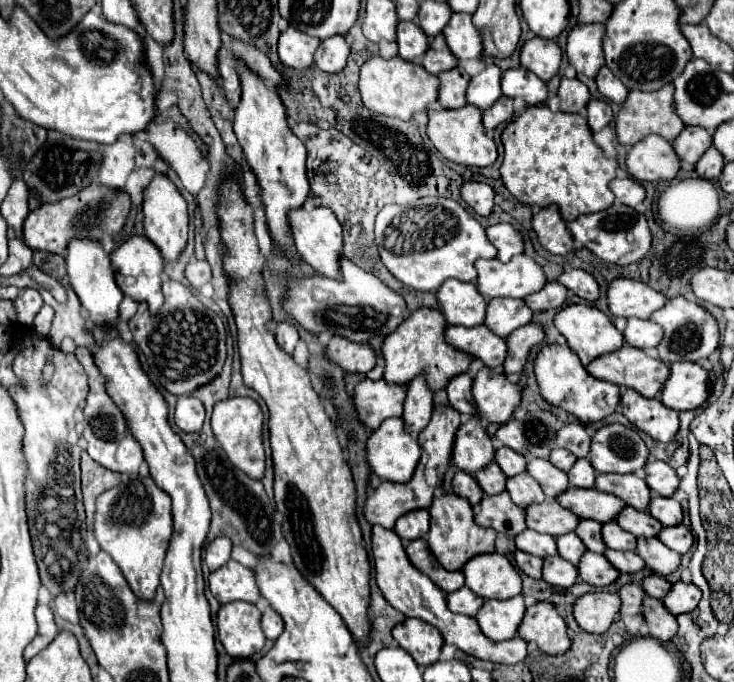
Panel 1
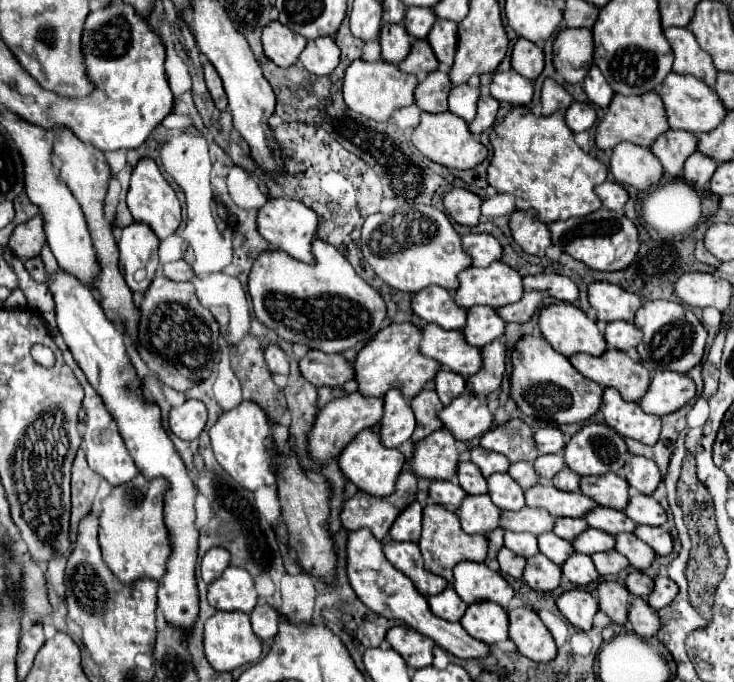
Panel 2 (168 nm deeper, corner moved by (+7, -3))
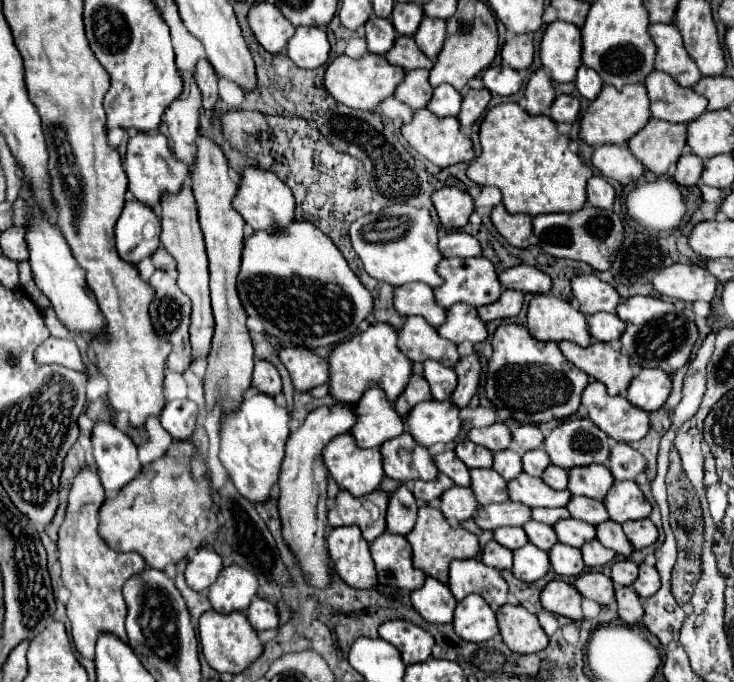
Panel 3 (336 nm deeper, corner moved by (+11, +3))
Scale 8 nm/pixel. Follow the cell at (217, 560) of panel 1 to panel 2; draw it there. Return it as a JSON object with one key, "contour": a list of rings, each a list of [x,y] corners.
{"contour":[[[216,546],[212,550],[208,550],[202,558],[202,564],[200,564],[200,572],[202,572],[202,578],[206,584],[210,584],[212,580],[216,580],[224,568],[230,564],[230,554],[228,550]]]}

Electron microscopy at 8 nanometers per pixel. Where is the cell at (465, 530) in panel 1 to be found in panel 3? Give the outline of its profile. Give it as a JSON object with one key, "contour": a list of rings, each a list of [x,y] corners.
{"contour":[[[422,506],[418,510],[418,522],[414,526],[414,530],[406,536],[406,540],[412,546],[414,552],[414,566],[418,570],[422,570],[426,576],[432,576],[444,584],[448,584],[448,564],[450,560],[466,560],[466,558],[474,558],[478,552],[478,538],[474,534],[470,534],[468,530],[460,528],[460,526],[450,526],[448,520],[442,516],[440,510],[430,508],[430,506]]]}

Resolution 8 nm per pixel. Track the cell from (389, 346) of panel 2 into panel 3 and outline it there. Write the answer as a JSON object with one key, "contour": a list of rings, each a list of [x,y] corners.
{"contour":[[[374,324],[366,332],[356,334],[354,338],[340,342],[328,356],[328,372],[330,396],[344,404],[354,404],[370,386],[378,386],[386,392],[390,402],[396,402],[404,384],[408,384],[408,376],[412,376],[412,362],[406,356],[400,356],[396,348],[396,328],[390,324]]]}

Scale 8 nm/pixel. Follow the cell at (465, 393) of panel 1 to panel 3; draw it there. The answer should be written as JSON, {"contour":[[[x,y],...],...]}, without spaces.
{"contour":[[[436,360],[424,362],[424,378],[430,384],[434,400],[448,400],[450,392],[456,388],[456,372]]]}

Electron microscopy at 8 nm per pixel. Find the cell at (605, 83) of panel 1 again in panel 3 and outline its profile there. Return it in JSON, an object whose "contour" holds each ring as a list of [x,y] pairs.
{"contour":[[[580,66],[578,74],[576,74],[576,88],[578,92],[586,98],[586,100],[594,100],[600,94],[600,88],[604,86],[604,82],[600,80],[600,76],[588,68],[588,66]]]}

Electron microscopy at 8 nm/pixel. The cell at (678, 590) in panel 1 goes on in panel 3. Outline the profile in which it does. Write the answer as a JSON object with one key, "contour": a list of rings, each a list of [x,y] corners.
{"contour":[[[640,564],[640,574],[638,578],[634,580],[632,588],[636,590],[636,594],[640,598],[648,598],[652,594],[656,594],[656,588],[660,588],[660,576],[656,572],[654,566],[648,566],[648,564]]]}

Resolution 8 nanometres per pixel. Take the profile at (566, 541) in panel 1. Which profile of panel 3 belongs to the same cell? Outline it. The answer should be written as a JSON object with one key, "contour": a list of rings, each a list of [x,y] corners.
{"contour":[[[528,520],[522,528],[524,528],[528,540],[530,540],[534,546],[538,546],[540,550],[548,550],[548,548],[552,548],[552,544],[558,542],[558,540],[556,540],[556,534],[552,532],[552,526],[546,526],[546,524]]]}

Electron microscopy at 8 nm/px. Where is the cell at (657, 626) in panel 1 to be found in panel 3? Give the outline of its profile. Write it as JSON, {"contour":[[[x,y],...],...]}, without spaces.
{"contour":[[[616,586],[616,602],[618,602],[618,616],[622,618],[622,622],[630,626],[642,622],[644,616],[642,602],[632,586]]]}

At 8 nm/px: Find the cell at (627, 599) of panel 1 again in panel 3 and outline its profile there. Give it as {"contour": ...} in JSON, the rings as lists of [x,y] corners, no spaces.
{"contour":[[[584,572],[576,578],[574,588],[584,596],[602,606],[608,606],[614,600],[614,586],[610,576],[602,572]]]}

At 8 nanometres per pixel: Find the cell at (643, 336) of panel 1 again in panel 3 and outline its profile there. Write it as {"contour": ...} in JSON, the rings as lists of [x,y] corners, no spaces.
{"contour":[[[598,312],[588,316],[588,328],[592,342],[612,342],[624,332],[624,322],[616,314]]]}

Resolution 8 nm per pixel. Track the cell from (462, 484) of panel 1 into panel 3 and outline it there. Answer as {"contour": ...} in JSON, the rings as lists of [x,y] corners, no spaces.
{"contour":[[[440,472],[440,474],[438,474],[434,480],[430,480],[430,482],[424,482],[424,480],[414,482],[414,484],[412,484],[412,494],[414,494],[414,498],[418,498],[418,500],[430,502],[430,500],[440,498],[440,494],[442,494],[444,490],[452,488],[452,486],[454,486],[454,482]]]}

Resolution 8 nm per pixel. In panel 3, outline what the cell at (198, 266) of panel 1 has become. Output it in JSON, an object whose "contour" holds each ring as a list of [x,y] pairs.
{"contour":[[[160,246],[154,254],[152,254],[152,262],[158,270],[164,270],[164,272],[172,272],[176,274],[176,260],[166,252],[164,246]]]}

